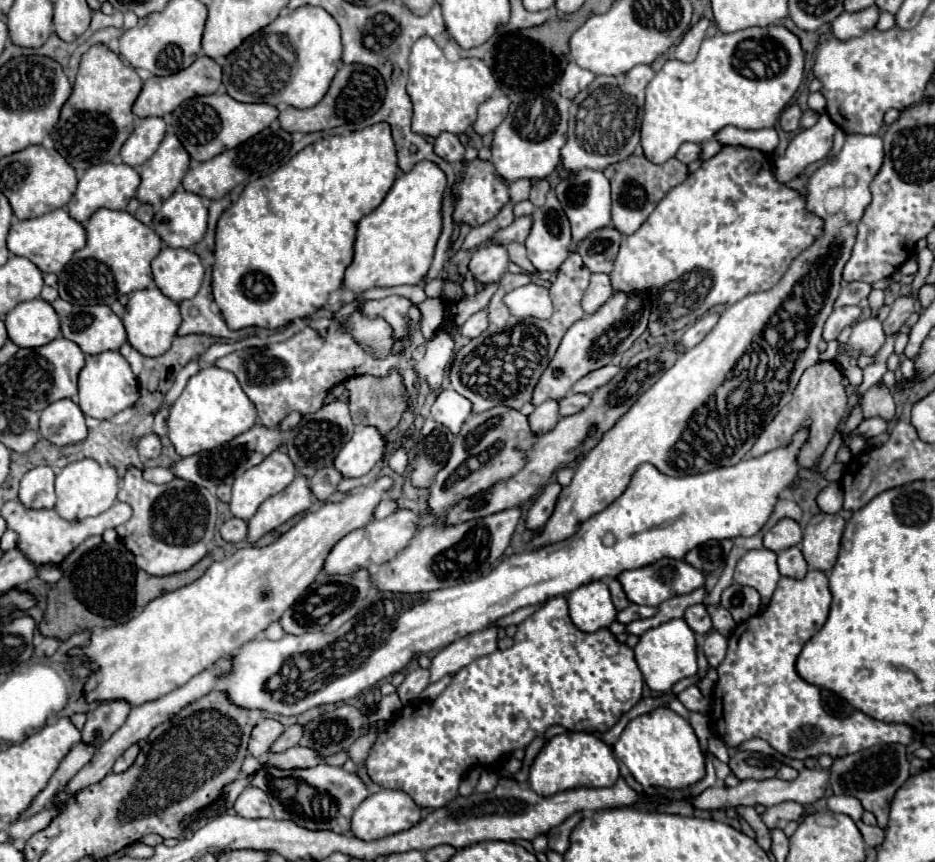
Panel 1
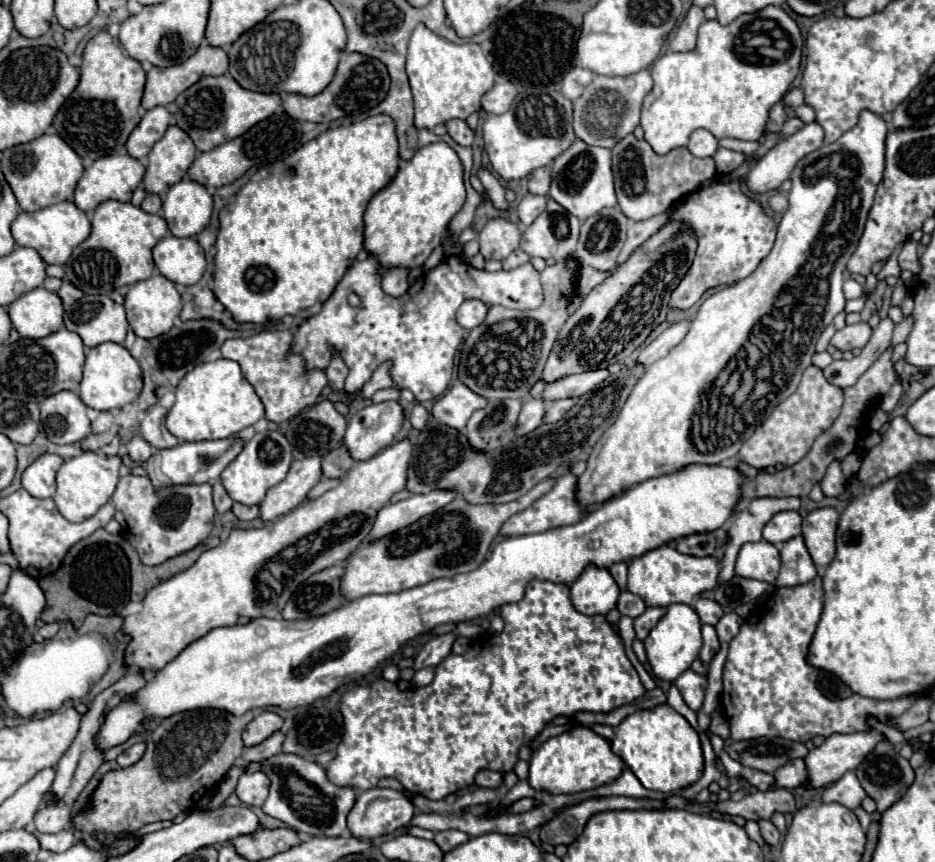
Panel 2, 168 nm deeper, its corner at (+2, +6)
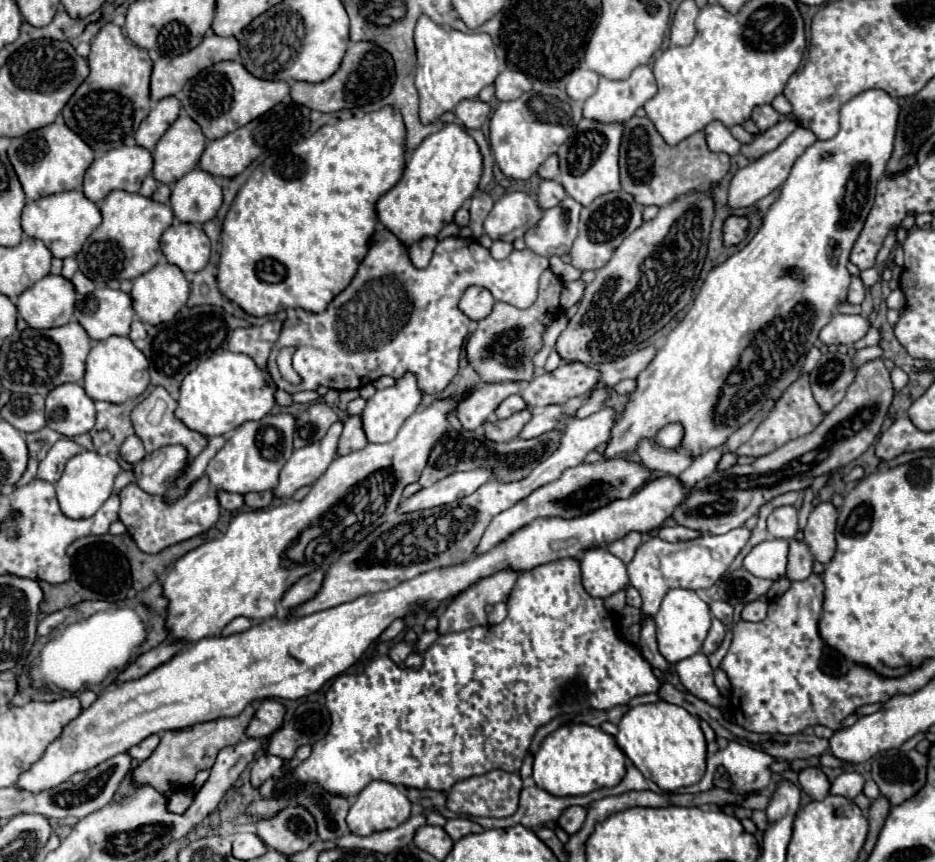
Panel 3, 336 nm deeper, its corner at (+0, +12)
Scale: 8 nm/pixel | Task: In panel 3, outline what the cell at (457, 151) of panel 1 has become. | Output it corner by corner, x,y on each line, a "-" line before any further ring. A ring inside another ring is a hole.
467,99
457,105
455,115
467,129
479,129
489,119
491,105
481,99

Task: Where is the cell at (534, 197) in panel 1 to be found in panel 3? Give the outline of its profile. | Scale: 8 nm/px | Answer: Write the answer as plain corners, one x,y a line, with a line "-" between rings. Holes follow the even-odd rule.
557,155
547,157
547,161
539,167
537,173
539,173
541,179
557,179
559,177
559,159
557,159

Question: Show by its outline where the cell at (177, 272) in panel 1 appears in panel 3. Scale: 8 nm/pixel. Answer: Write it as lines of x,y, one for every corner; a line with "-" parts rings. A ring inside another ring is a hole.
175,221
161,237
161,251
167,261
185,273
201,271
209,261
209,237
195,223

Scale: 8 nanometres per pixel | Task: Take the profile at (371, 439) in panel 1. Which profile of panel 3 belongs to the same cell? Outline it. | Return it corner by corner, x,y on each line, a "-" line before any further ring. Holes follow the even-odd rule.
405,373
393,387
379,389
369,401
363,417
363,429
371,443
391,441
409,415
421,405
423,391
419,389
415,375

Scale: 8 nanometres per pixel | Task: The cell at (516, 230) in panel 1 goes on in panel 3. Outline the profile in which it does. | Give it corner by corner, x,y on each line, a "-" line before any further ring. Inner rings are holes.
545,179
545,181
541,181
541,185
539,185
539,195
537,195
537,199
539,199
541,209
549,209
549,207
555,207
565,195
567,195
567,193
565,193
563,185
559,185
559,183
553,181
553,179
549,179
549,181

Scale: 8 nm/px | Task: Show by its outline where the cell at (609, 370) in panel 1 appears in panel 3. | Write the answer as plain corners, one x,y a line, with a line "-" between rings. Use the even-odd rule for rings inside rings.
563,363
551,373
535,375
525,389
521,389
521,397
529,407
543,405
563,405
571,397
583,397
599,383
599,371
593,367
585,367
581,363

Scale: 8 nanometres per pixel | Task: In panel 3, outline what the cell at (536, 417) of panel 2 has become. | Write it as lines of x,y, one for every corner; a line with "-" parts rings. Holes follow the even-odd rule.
525,409
525,411
519,411
515,415
511,415
509,419
495,419
491,417
483,429
485,429
485,437
489,441
497,441
497,443
503,443
503,441
511,441
519,435
519,431
523,429
523,425
531,419
531,413

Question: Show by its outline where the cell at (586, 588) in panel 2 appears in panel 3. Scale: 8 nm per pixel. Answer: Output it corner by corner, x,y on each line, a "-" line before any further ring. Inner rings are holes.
591,547
581,557
583,587
593,597
609,597
629,585
627,567
605,547

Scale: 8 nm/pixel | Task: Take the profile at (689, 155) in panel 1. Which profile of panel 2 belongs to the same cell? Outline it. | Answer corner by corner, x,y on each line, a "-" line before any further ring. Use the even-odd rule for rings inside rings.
697,129
687,143
687,149
695,155
695,157
711,157
717,151
717,139
705,131
705,129

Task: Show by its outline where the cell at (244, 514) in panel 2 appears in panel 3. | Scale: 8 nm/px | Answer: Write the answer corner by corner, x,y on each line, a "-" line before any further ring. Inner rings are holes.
263,491
263,493
247,493
245,495
245,505
249,505
251,509
265,509
269,507
273,501
273,493
271,491

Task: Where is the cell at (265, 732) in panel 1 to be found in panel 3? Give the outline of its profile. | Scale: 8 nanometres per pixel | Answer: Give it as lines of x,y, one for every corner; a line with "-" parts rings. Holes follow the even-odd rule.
265,699
265,701
261,701
259,709
255,711
255,717
251,719
245,735
259,737
259,739
269,737
281,727
283,717
285,717
285,707
275,699

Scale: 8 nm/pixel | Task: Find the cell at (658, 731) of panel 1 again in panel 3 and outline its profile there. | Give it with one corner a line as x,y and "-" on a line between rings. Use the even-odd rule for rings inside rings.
667,701
645,703
629,709
617,733
617,745
633,761
633,765
651,781
655,781
663,791
675,791
679,787
689,787
701,781
706,770
707,741
699,727
699,721
685,711

